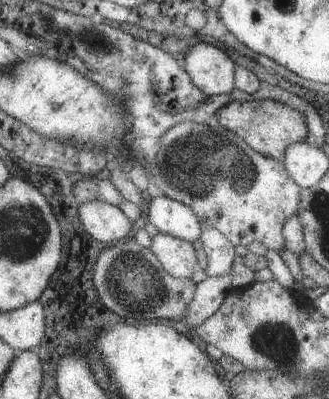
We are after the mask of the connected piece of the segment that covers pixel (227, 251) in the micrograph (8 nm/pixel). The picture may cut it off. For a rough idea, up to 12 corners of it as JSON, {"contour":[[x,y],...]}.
{"contour":[[215,228],[200,240],[207,276],[228,274],[237,256],[231,240]]}

